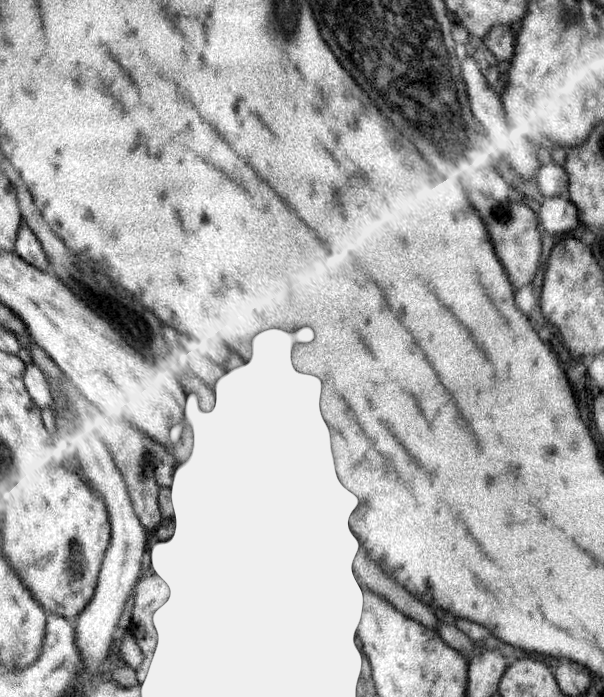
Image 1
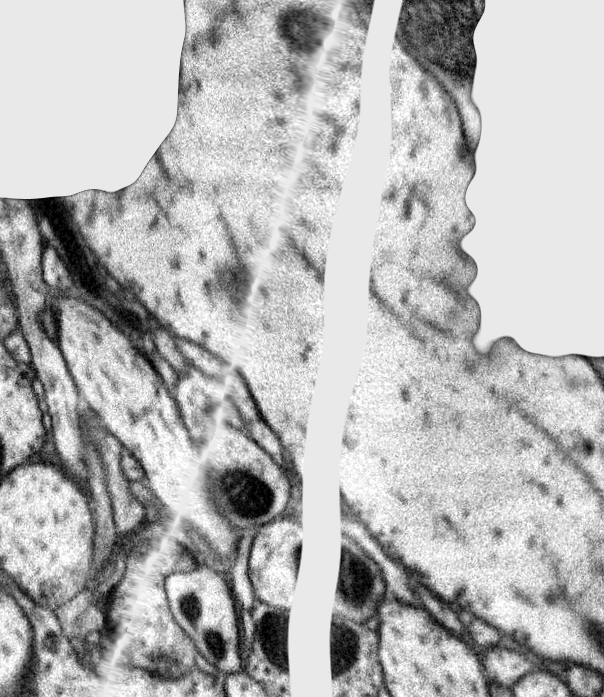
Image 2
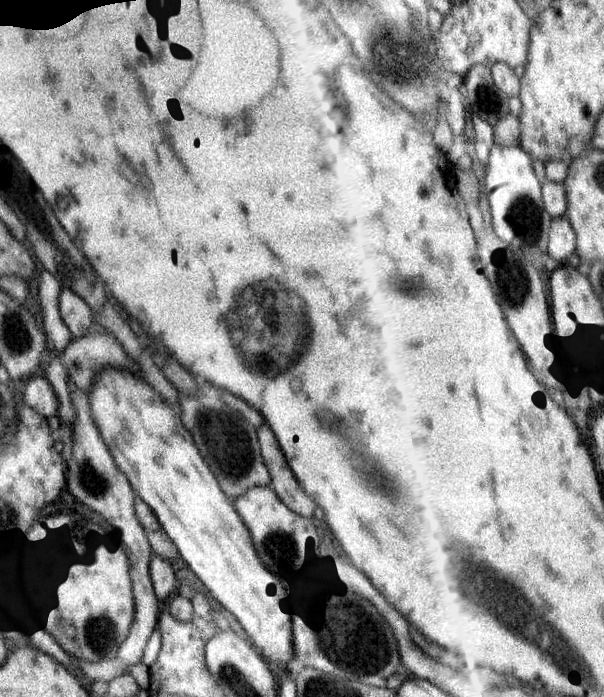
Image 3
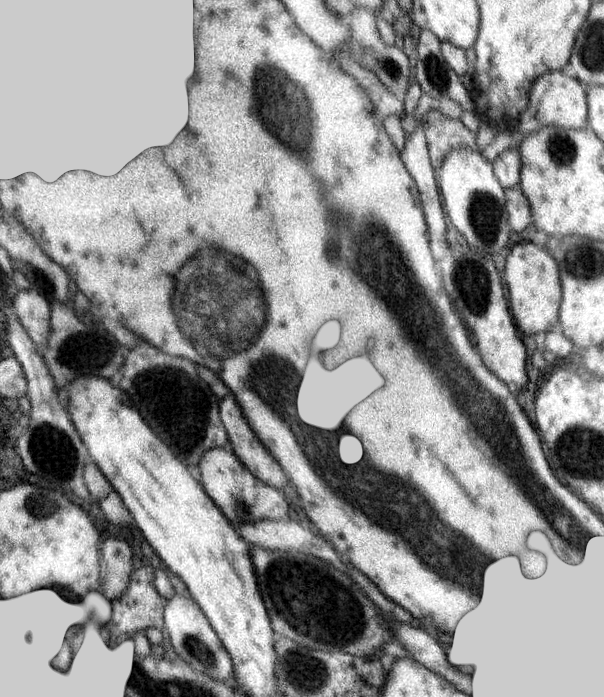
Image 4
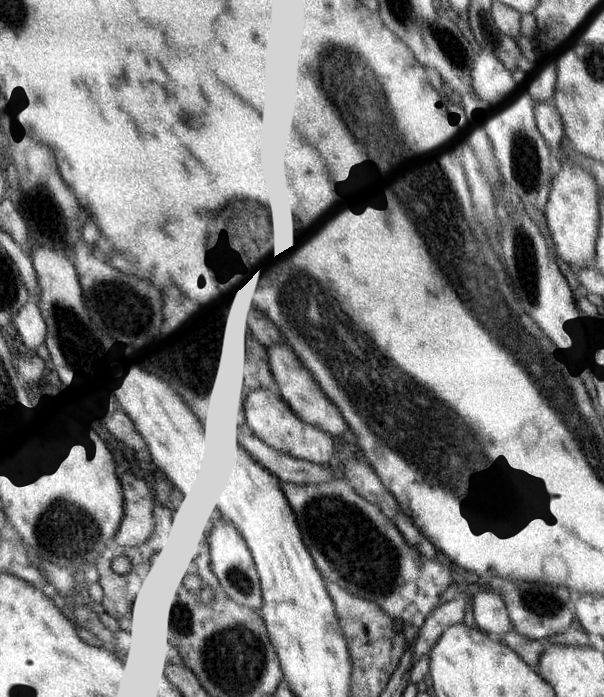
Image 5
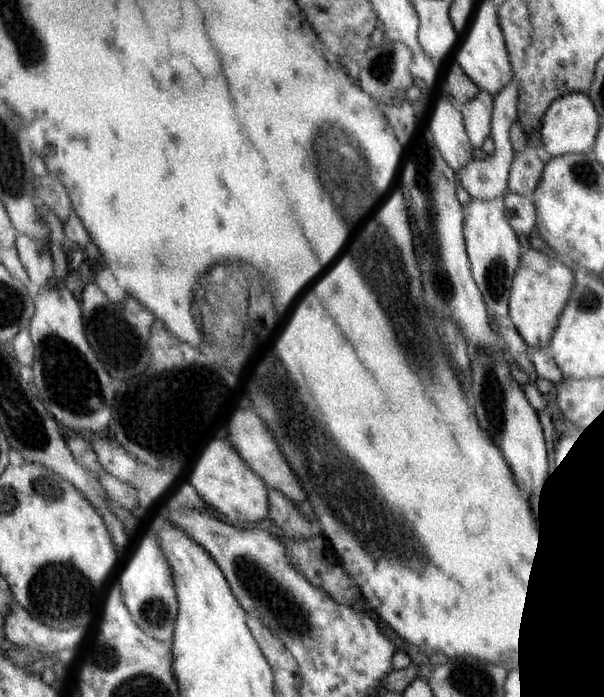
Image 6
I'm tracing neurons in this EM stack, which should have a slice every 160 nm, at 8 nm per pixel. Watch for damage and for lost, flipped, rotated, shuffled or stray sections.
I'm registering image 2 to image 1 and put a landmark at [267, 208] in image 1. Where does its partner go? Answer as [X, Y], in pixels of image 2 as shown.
[249, 210]

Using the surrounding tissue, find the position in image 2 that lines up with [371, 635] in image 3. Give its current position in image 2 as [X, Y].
[372, 578]

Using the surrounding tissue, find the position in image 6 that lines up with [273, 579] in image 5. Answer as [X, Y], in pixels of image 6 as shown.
[190, 628]

